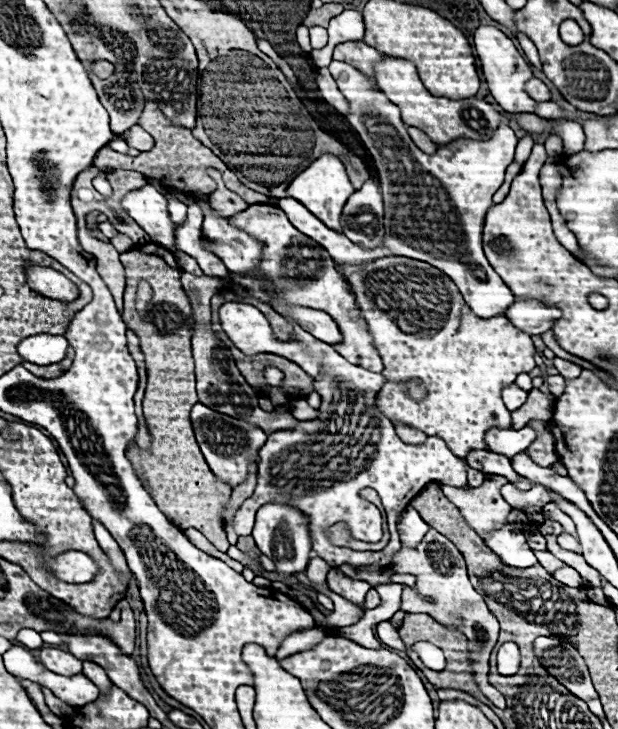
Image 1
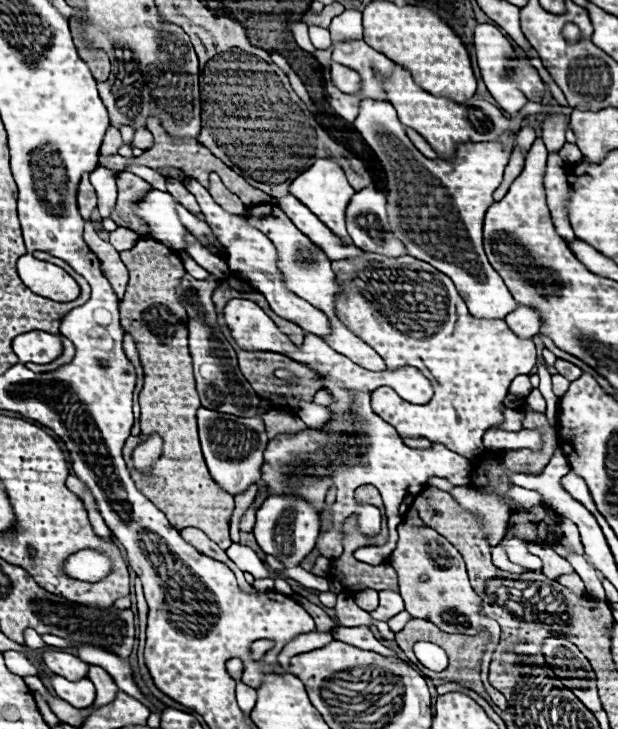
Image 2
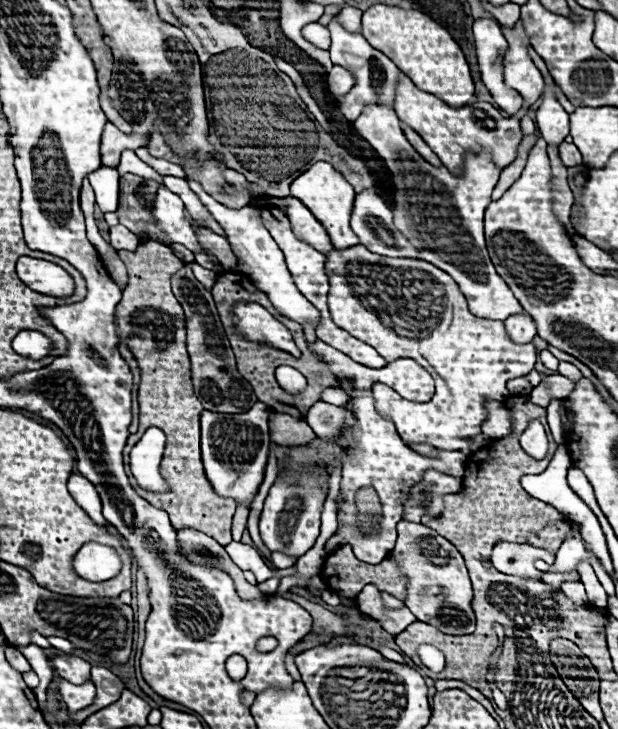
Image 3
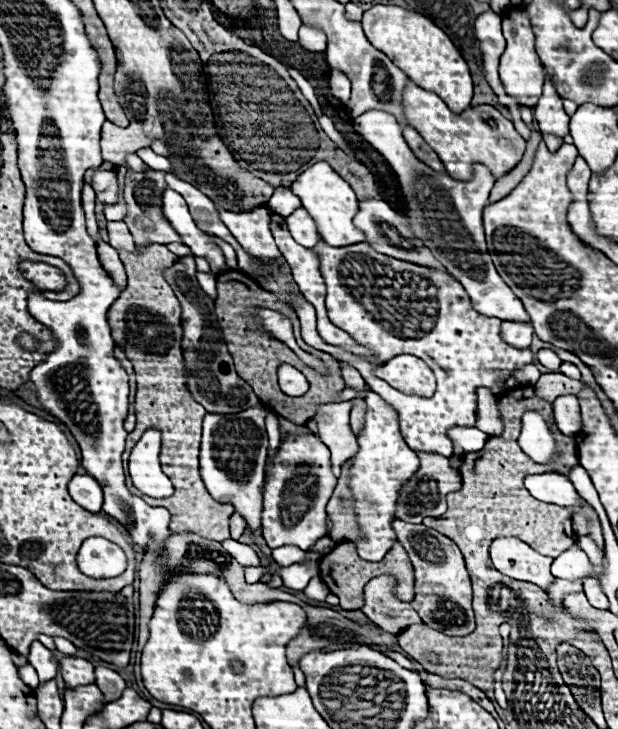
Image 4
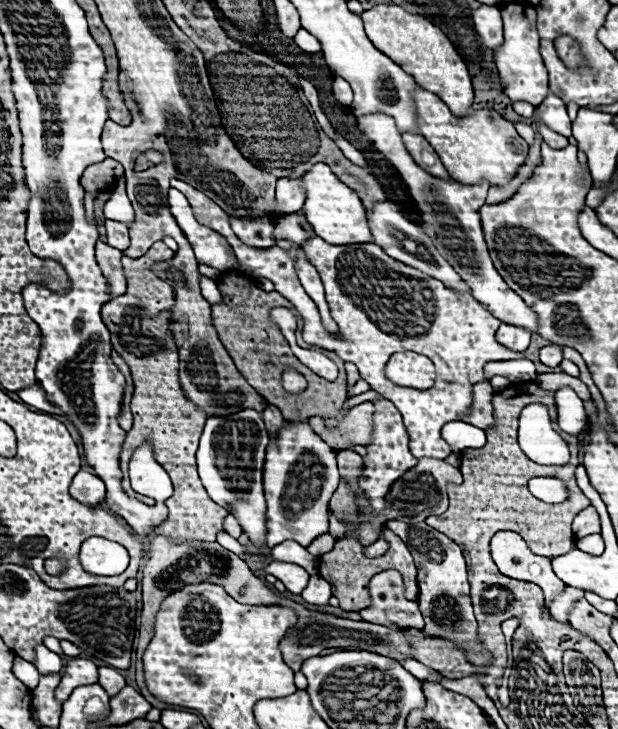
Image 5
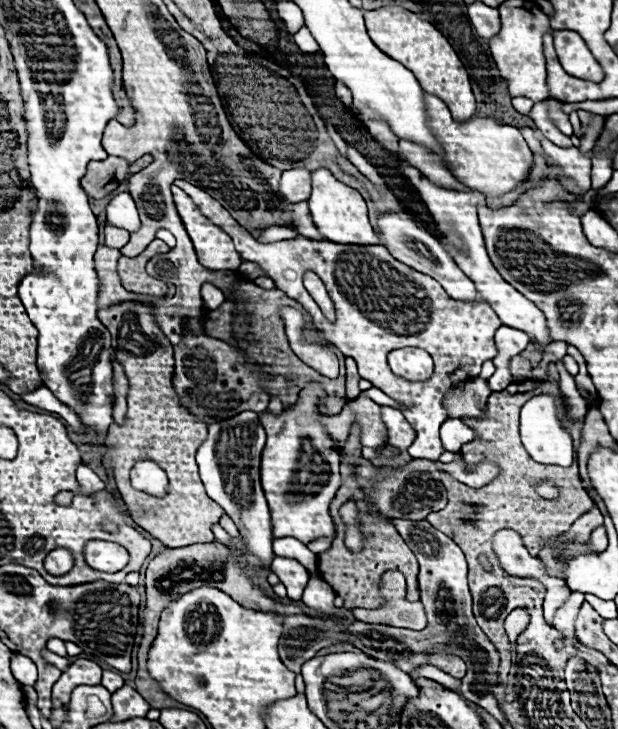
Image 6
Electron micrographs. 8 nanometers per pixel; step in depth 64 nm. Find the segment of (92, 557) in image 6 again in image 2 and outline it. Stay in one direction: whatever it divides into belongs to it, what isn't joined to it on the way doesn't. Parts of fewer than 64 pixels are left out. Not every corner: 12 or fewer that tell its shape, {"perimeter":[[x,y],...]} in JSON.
{"perimeter":[[96,550],[66,558],[68,578],[96,582],[110,574],[112,562]]}

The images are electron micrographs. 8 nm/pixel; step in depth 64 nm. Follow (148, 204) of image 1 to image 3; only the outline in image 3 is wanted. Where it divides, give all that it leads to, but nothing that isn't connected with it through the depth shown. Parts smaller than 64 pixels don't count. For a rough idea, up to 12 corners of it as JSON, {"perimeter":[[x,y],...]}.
{"perimeter":[[160,188],[152,206],[154,222],[188,250],[206,252],[184,218],[182,200]]}

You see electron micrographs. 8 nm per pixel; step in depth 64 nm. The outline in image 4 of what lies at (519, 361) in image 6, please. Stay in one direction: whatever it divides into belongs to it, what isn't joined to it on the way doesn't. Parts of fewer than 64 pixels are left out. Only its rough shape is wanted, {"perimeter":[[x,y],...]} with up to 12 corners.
{"perimeter":[[534,364],[514,372],[514,378],[524,386],[534,386],[540,372]]}

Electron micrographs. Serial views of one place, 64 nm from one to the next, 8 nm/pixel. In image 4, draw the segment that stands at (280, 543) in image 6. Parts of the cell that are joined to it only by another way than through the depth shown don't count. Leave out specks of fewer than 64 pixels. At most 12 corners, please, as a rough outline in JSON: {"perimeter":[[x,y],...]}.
{"perimeter":[[296,546],[272,550],[272,558],[280,566],[302,562],[306,552]]}

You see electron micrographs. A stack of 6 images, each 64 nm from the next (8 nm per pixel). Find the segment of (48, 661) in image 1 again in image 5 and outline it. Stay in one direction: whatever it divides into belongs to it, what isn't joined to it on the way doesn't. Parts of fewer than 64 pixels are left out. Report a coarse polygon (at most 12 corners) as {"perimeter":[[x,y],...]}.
{"perimeter":[[72,658],[62,670],[56,700],[64,702],[74,686],[98,682],[98,666]]}

